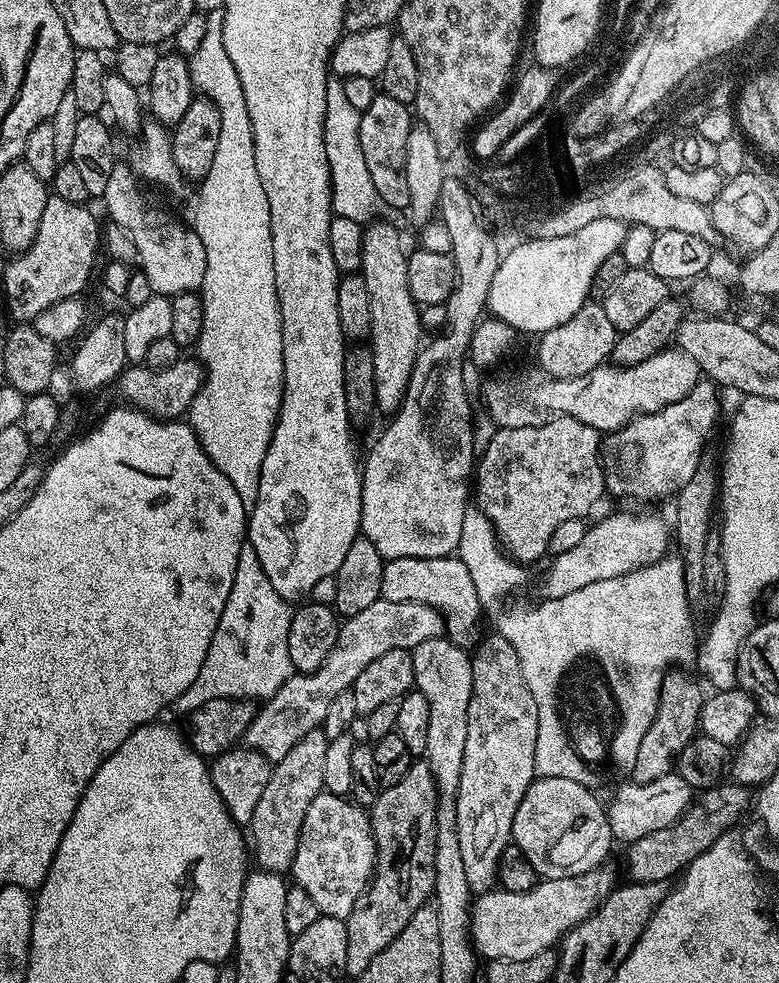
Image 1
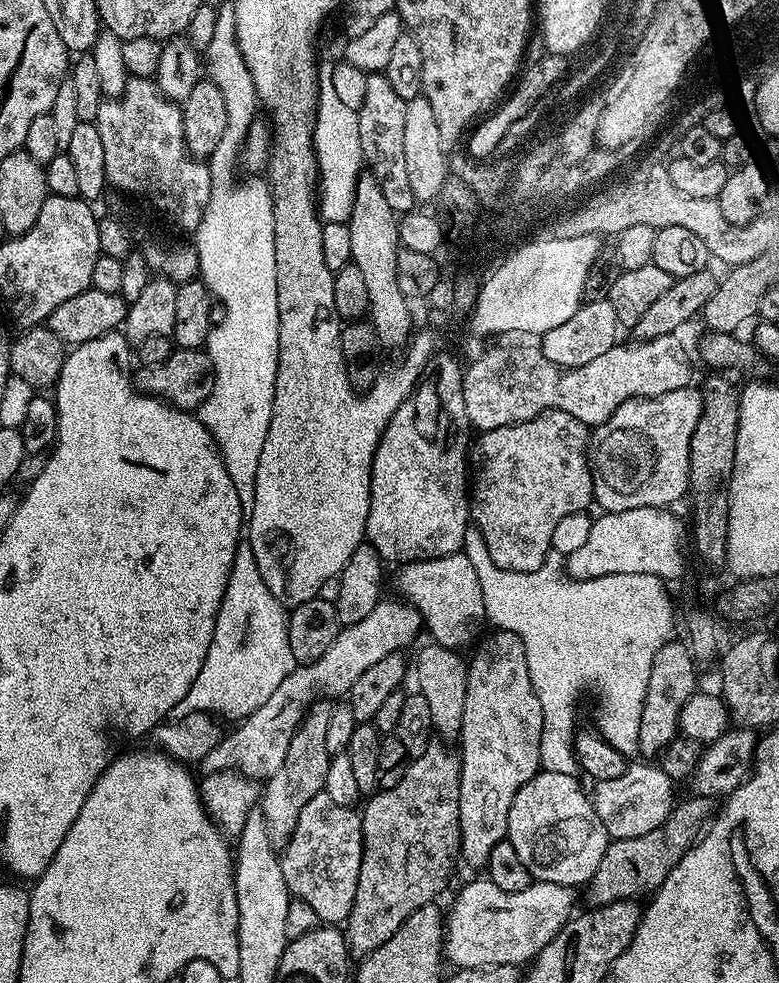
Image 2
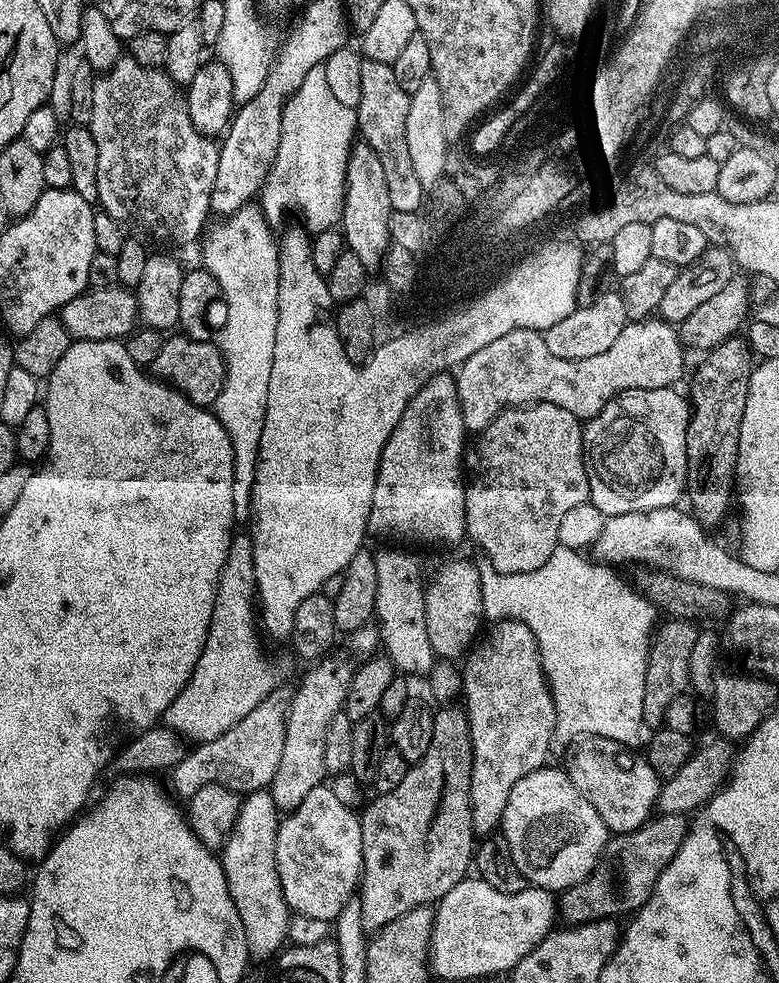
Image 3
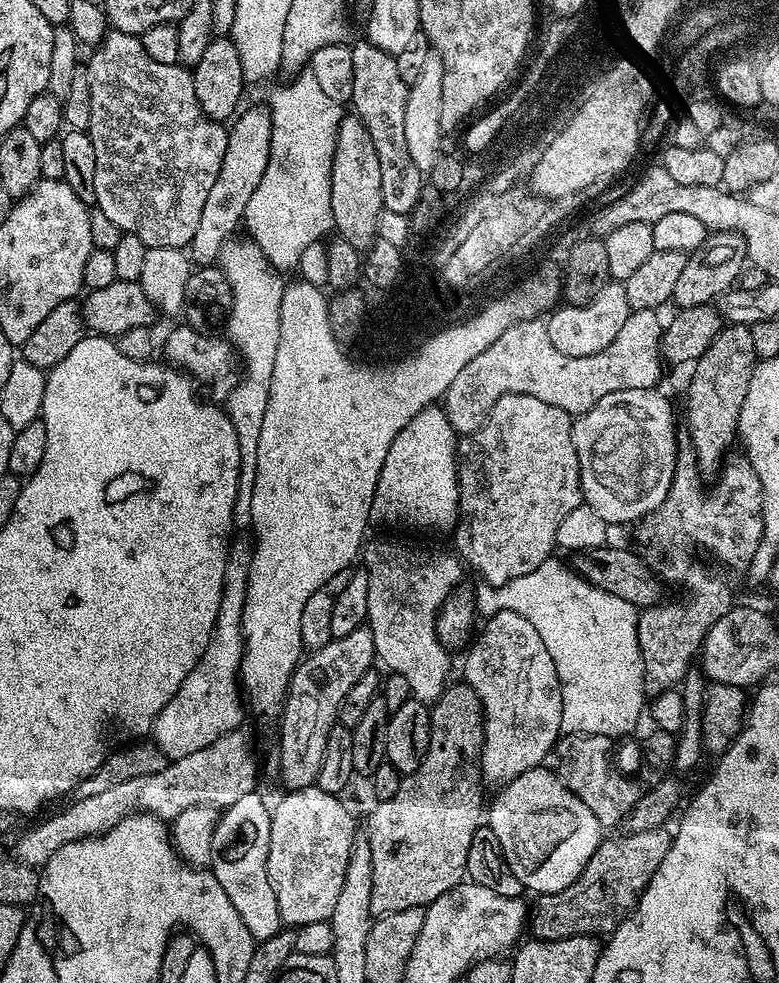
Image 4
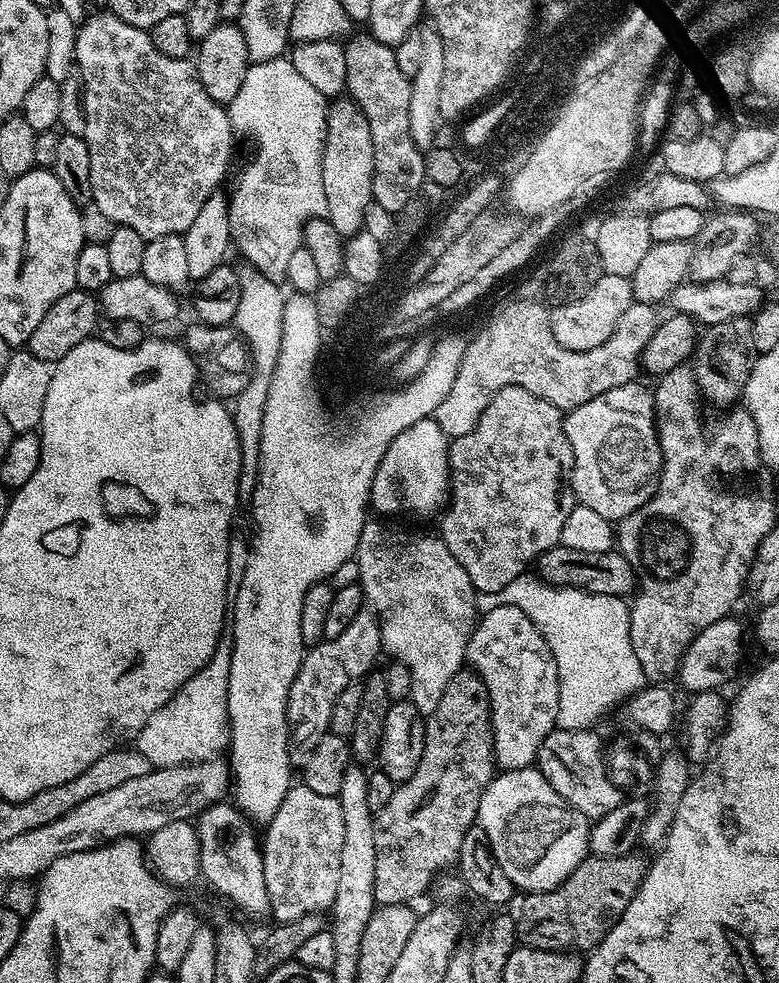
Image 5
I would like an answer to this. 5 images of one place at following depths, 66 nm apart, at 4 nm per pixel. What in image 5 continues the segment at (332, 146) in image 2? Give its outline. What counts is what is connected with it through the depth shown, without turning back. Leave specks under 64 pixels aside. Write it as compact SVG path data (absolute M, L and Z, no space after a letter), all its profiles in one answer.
M281 58L278 60L258 60L249 63L246 70L246 78L242 78L242 90L238 90L238 94L234 94L232 103L227 105L228 117L232 123L233 129L237 133L240 132L244 136L252 136L252 140L256 143L256 153L252 156L252 161L241 170L236 176L236 185L233 186L232 192L227 197L229 204L230 218L230 234L232 235L231 243L234 245L235 251L238 250L245 256L247 263L251 267L257 268L262 274L266 274L266 278L270 278L270 282L283 285L287 281L287 267L290 258L294 255L294 250L298 250L302 246L304 238L304 227L308 220L318 220L327 217L326 210L326 190L322 190L322 154L324 153L324 131L326 130L326 122L328 121L329 101L322 94L318 94L318 90L314 90L314 86L310 86L310 82L306 82L306 78L302 78L302 74L298 74L298 70L294 70L291 59Z

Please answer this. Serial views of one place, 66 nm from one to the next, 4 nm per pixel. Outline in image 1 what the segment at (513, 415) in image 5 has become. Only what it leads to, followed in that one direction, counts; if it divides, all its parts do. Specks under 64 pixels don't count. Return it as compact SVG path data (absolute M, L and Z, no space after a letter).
M555 416L550 422L542 426L522 426L521 428L497 428L496 433L490 438L490 442L479 453L474 464L474 504L477 509L492 523L496 537L513 561L536 560L540 555L548 552L550 534L554 534L562 522L570 522L570 518L587 517L587 512L600 500L600 495L605 495L604 467L600 464L600 449L602 447L602 434L594 430L594 426L586 426L586 422L578 422L578 418L569 416Z

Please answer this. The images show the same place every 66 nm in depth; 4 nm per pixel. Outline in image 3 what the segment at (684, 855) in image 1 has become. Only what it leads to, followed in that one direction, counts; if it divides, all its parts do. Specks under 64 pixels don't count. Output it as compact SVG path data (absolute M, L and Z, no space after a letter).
M660 814L638 830L613 835L591 874L573 888L565 888L559 893L559 919L571 926L635 913L650 898L662 870L666 870L678 854L682 842L688 837L689 827L688 816Z

